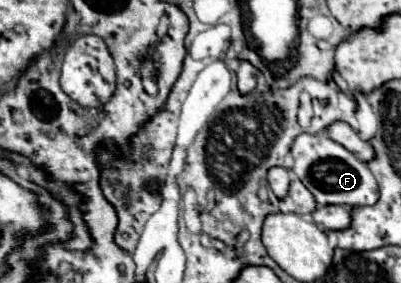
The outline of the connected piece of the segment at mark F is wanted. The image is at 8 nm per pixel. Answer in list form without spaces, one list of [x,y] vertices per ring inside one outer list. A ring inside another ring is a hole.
[[[301,134],[291,146],[293,172],[305,184],[305,188],[315,196],[319,206],[327,204],[347,204],[347,206],[367,206],[375,204],[379,198],[377,182],[365,162],[357,160],[349,150],[331,140],[329,136]]]

